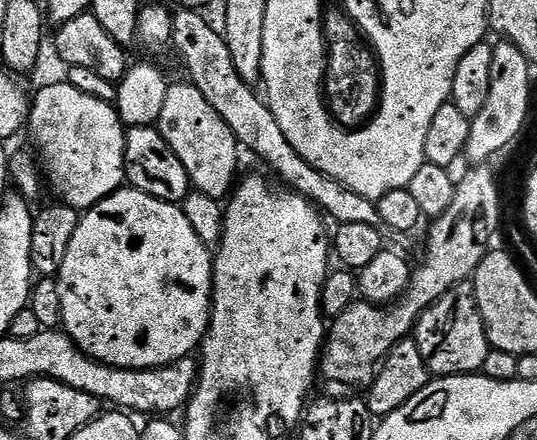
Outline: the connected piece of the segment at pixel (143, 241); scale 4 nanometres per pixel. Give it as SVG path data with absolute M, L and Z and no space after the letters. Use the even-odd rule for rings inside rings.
M121 189L113 193L113 195L107 195L102 202L97 203L95 207L89 207L80 216L80 224L78 229L74 229L74 237L70 240L70 249L66 249L66 261L62 261L62 269L58 276L58 282L60 282L60 315L64 318L64 324L62 324L63 330L66 332L69 339L76 344L80 350L84 351L89 358L96 360L97 363L104 363L107 367L124 367L127 371L151 371L156 367L167 367L170 363L177 363L179 359L187 359L193 354L192 350L199 348L204 342L205 335L209 334L210 324L212 321L212 279L206 279L204 281L204 263L196 263L196 283L188 283L184 289L180 289L180 293L174 293L172 297L168 297L164 303L162 299L158 301L156 299L156 305L164 311L156 311L158 315L150 315L146 319L146 315L138 315L138 319L132 319L128 317L128 307L130 307L130 301L128 305L124 305L124 297L132 297L132 293L124 295L124 287L140 287L138 279L144 271L144 267L148 265L148 255L152 255L156 251L156 241L164 247L170 247L168 241L172 237L172 221L186 221L187 217L184 216L183 210L177 204L166 203L162 199L155 199L150 197L146 193L137 191L135 189ZM174 305L174 311L168 311L168 307Z

